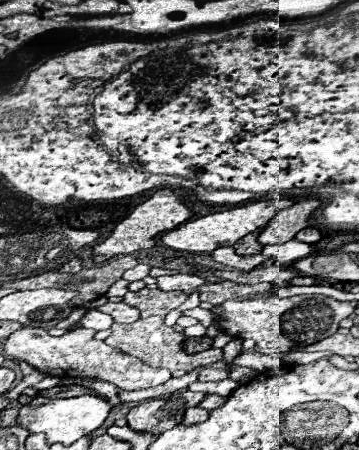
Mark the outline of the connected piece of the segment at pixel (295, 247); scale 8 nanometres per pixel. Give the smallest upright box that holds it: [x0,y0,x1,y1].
[263,238,311,266]

